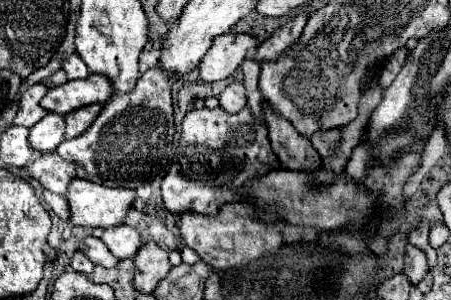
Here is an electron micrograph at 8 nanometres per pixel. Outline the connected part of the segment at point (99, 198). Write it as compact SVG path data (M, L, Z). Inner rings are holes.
M73 178L65 198L69 202L71 224L87 228L111 228L125 220L125 214L135 198L135 190L107 188L89 180Z

